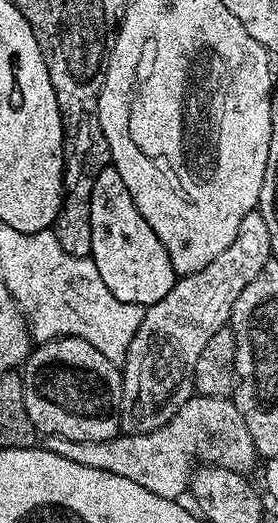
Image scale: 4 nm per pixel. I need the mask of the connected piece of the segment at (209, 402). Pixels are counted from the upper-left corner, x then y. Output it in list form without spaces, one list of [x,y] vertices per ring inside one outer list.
[[[198,393],[192,394],[168,423],[140,435],[120,433],[113,439],[101,441],[49,435],[41,445],[44,450],[57,453],[57,457],[65,457],[65,461],[77,461],[77,465],[89,465],[89,469],[117,473],[117,477],[134,481],[149,489],[149,493],[157,493],[157,497],[174,500],[188,490],[192,470],[198,463],[247,473],[257,460],[253,437],[249,437],[249,429],[245,429],[245,421],[241,421],[241,413],[237,413],[234,402]]]

